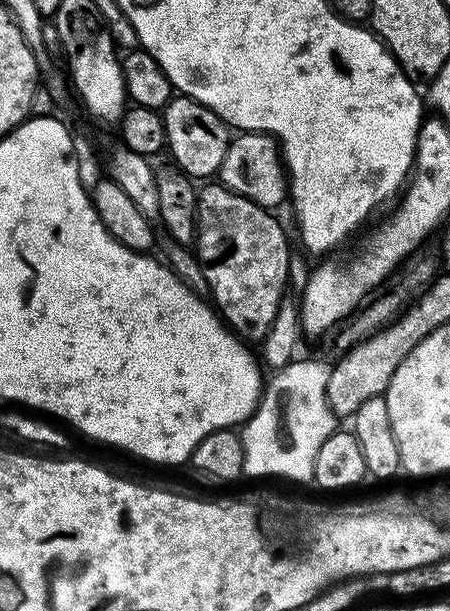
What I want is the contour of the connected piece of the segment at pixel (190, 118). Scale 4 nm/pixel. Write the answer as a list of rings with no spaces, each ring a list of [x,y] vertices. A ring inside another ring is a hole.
[[[174,96],[163,110],[165,122],[165,145],[173,156],[172,164],[184,171],[188,177],[200,179],[220,174],[223,155],[231,140],[230,126],[215,111],[193,97]]]

